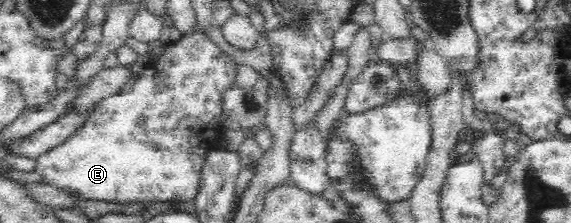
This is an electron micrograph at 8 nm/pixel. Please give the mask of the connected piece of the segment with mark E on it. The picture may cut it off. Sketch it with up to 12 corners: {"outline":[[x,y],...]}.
{"outline":[[205,33],[98,101],[29,178],[193,201],[234,64]]}

